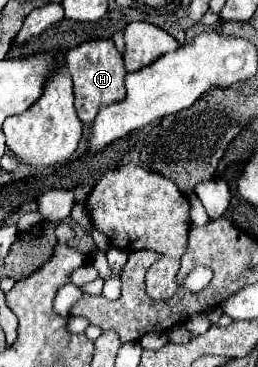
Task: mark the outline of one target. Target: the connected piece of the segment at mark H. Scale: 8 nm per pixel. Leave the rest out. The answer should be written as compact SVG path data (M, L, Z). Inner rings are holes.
M97 39L77 45L67 53L67 67L73 79L73 93L75 93L75 109L83 123L91 123L101 105L109 105L121 101L125 97L123 79L127 75L123 57L115 49L113 39Z

